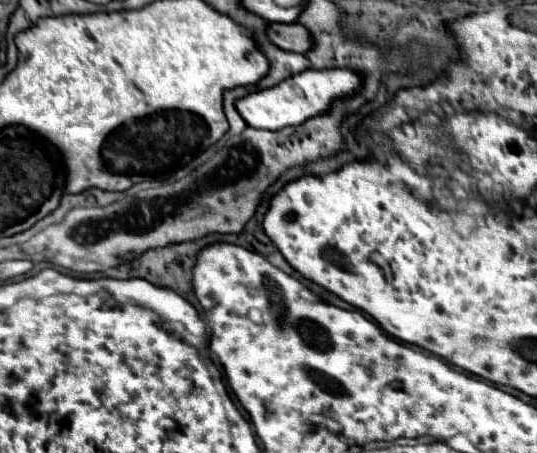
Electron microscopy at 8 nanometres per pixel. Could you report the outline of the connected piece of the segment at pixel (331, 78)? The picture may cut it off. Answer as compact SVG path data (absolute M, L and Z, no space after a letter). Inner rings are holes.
M307 69L299 75L293 75L281 83L273 85L271 89L255 91L255 93L245 95L245 99L237 99L237 111L249 127L277 131L283 127L301 125L303 121L311 119L313 115L327 111L335 97L349 97L359 89L359 85L361 85L359 75L349 69L327 69L327 71ZM293 87L299 87L299 91L295 91ZM277 121L281 121L281 123L277 125Z

